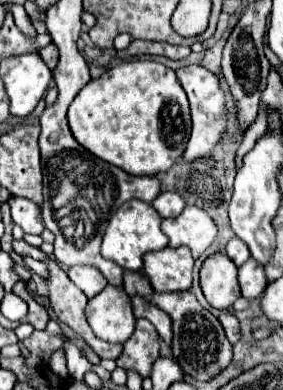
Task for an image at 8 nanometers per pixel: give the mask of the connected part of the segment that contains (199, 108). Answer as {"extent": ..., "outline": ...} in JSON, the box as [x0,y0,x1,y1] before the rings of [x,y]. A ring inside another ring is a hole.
{"extent":[175,65,227,163],"outline":[[[185,65],[185,67],[179,67],[175,73],[177,73],[177,79],[179,79],[181,87],[185,89],[185,93],[189,97],[191,119],[193,119],[191,137],[189,137],[189,143],[187,143],[187,149],[181,157],[181,161],[183,163],[193,163],[193,161],[201,161],[201,159],[209,157],[213,153],[213,149],[219,147],[223,143],[223,137],[227,135],[225,93],[219,87],[219,77],[215,73],[211,73],[209,69],[205,69],[203,65]]]}

